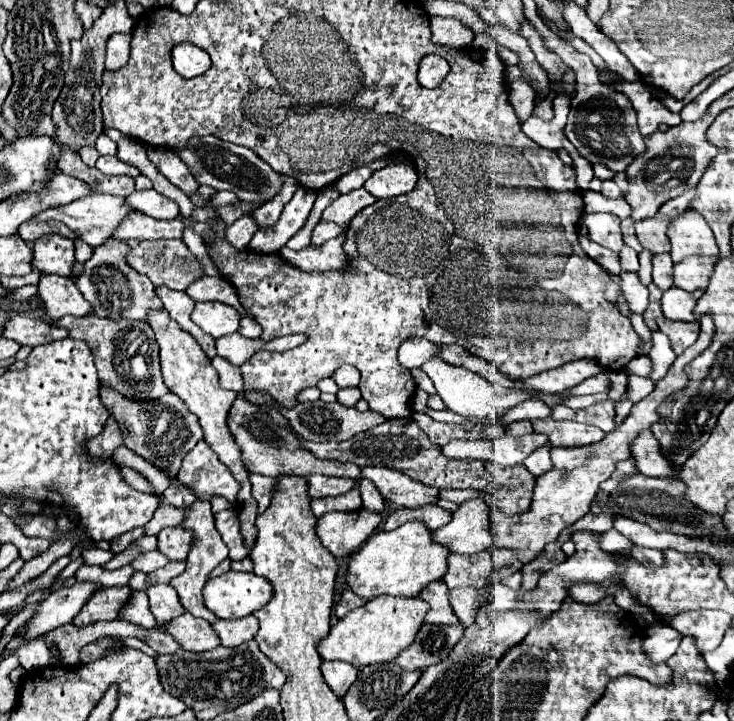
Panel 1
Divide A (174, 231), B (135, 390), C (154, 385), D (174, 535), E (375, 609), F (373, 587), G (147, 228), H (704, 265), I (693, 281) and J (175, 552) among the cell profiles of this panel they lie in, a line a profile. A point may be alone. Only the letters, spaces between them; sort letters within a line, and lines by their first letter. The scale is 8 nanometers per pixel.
A G
B C
D J
E
F
H I

